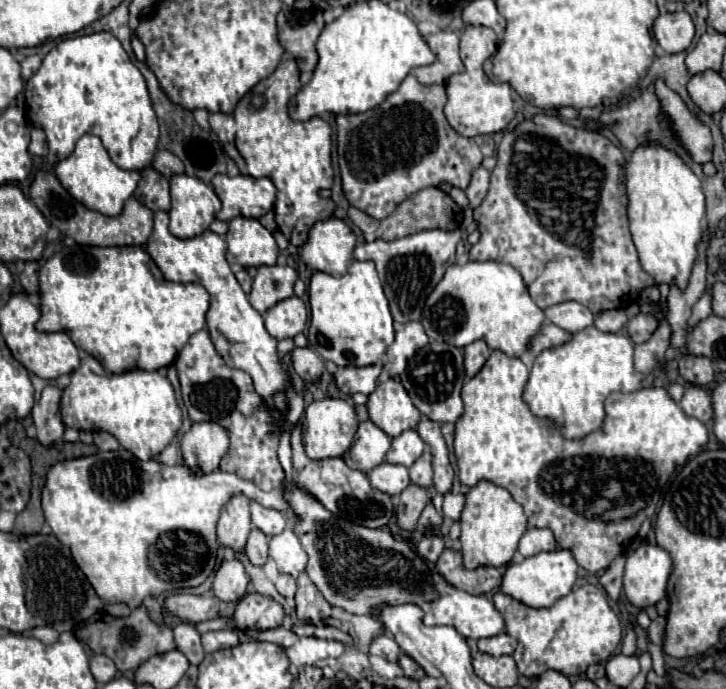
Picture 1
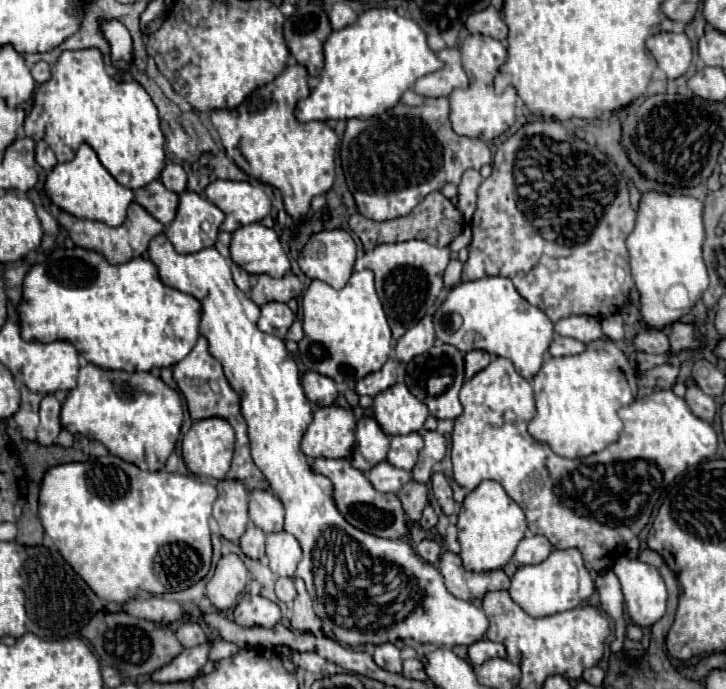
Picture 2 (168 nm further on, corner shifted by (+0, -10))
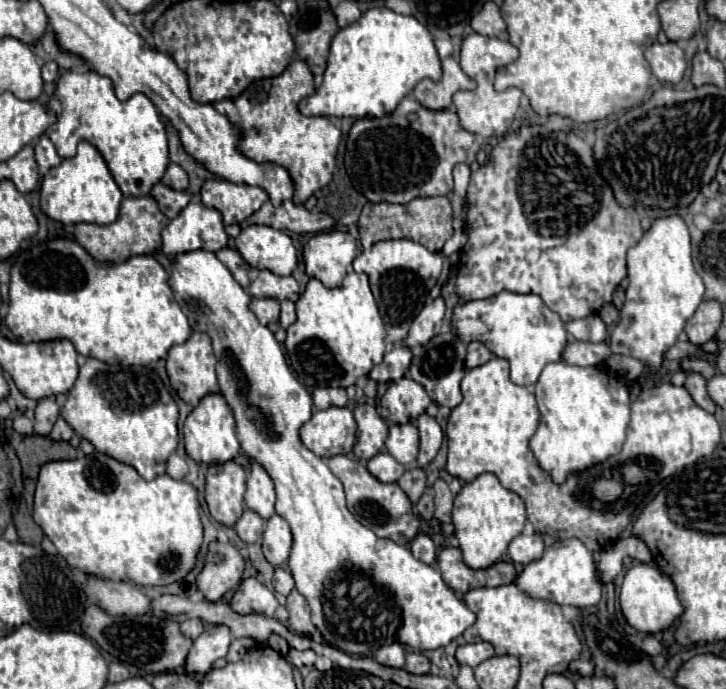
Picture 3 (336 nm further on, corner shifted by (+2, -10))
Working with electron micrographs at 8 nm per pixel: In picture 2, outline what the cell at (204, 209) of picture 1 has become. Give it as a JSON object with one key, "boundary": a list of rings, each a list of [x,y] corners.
{"boundary":[[[182,191],[178,195],[176,217],[168,225],[166,235],[178,253],[196,253],[214,245],[224,219],[224,213],[206,197]]]}

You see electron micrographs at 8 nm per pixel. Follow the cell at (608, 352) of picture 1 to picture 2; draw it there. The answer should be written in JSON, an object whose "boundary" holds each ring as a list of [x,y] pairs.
{"boundary":[[[610,339],[588,343],[582,353],[572,357],[548,357],[534,377],[536,415],[528,423],[528,433],[568,459],[602,451],[622,431],[616,411],[636,399],[638,385],[630,367],[624,351]]]}

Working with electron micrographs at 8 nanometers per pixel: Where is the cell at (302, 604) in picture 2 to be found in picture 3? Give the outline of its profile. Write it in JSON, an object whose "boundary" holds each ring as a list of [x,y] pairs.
{"boundary":[[[294,589],[290,595],[288,595],[288,603],[286,603],[286,609],[290,613],[290,627],[300,633],[300,635],[312,635],[316,631],[316,627],[312,625],[310,621],[310,607],[306,603],[306,599]]]}

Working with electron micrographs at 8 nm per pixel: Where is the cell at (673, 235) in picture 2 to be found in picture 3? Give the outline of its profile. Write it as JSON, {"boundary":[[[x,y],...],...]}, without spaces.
{"boundary":[[[672,215],[656,219],[650,231],[644,233],[640,243],[628,249],[628,279],[630,285],[626,289],[626,301],[620,309],[620,321],[616,323],[610,335],[610,349],[612,353],[638,359],[644,367],[650,369],[650,373],[656,373],[662,367],[664,353],[678,341],[678,335],[684,331],[688,319],[694,315],[700,301],[704,299],[704,283],[694,271],[690,253],[690,233],[682,217]]]}

